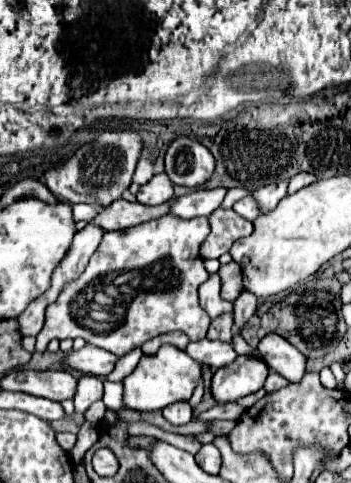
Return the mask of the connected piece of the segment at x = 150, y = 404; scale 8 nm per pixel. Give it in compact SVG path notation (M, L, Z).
M163 344L157 354L153 356L143 356L137 364L137 368L123 380L125 392L123 392L123 402L127 408L137 410L137 412L155 412L163 410L165 406L173 402L185 402L193 396L193 390L197 388L201 380L201 364L195 362L191 356L187 356L183 350Z

